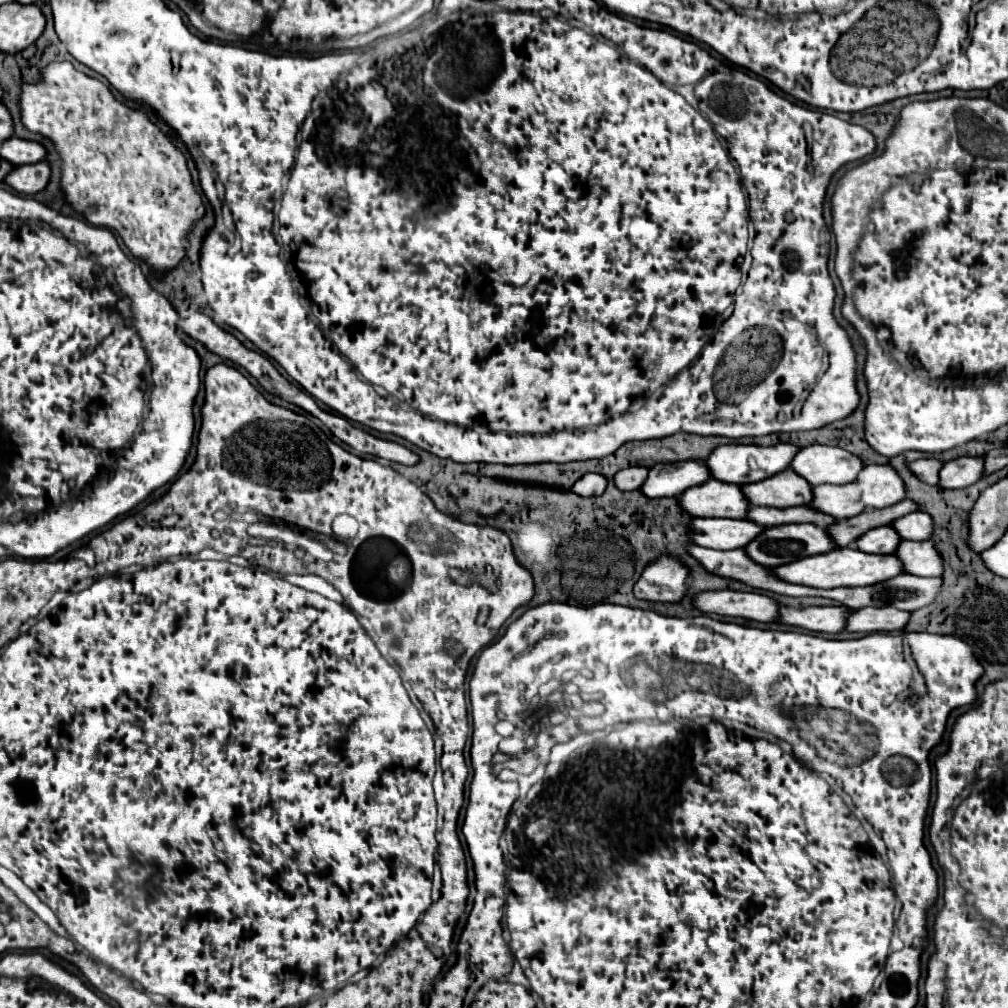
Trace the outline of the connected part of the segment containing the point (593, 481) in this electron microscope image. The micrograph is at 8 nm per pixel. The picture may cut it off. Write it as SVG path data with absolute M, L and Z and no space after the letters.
M588 472L572 486L572 490L578 492L580 496L598 496L606 490L606 486L608 486L606 476L596 474L596 472Z

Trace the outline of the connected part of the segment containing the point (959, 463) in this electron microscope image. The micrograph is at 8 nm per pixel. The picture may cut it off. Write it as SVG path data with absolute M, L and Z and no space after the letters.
M962 456L942 466L940 486L942 488L966 488L984 476L982 456Z

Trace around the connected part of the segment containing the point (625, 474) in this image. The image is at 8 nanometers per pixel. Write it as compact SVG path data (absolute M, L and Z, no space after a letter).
M630 466L626 470L620 470L614 476L614 482L620 490L638 490L638 488L642 488L646 474L648 474L646 466Z

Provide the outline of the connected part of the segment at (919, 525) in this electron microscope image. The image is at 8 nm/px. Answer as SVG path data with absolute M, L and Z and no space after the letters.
M912 512L910 516L902 516L894 520L894 528L904 540L930 540L934 534L934 520L928 512Z

